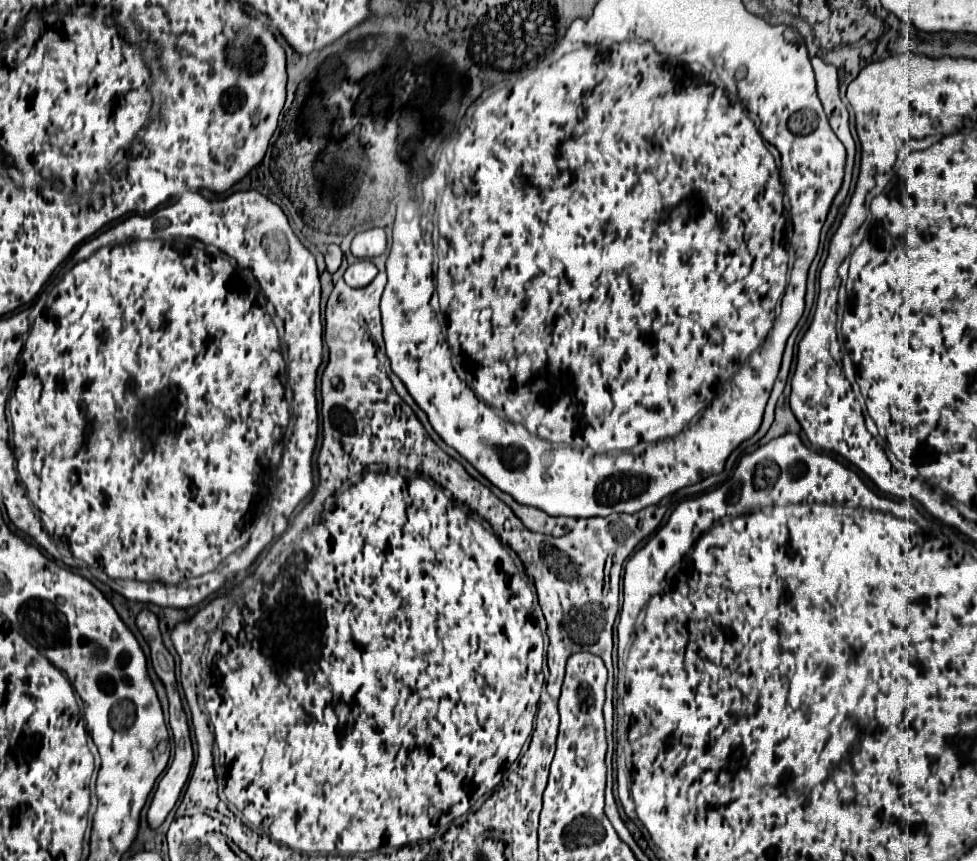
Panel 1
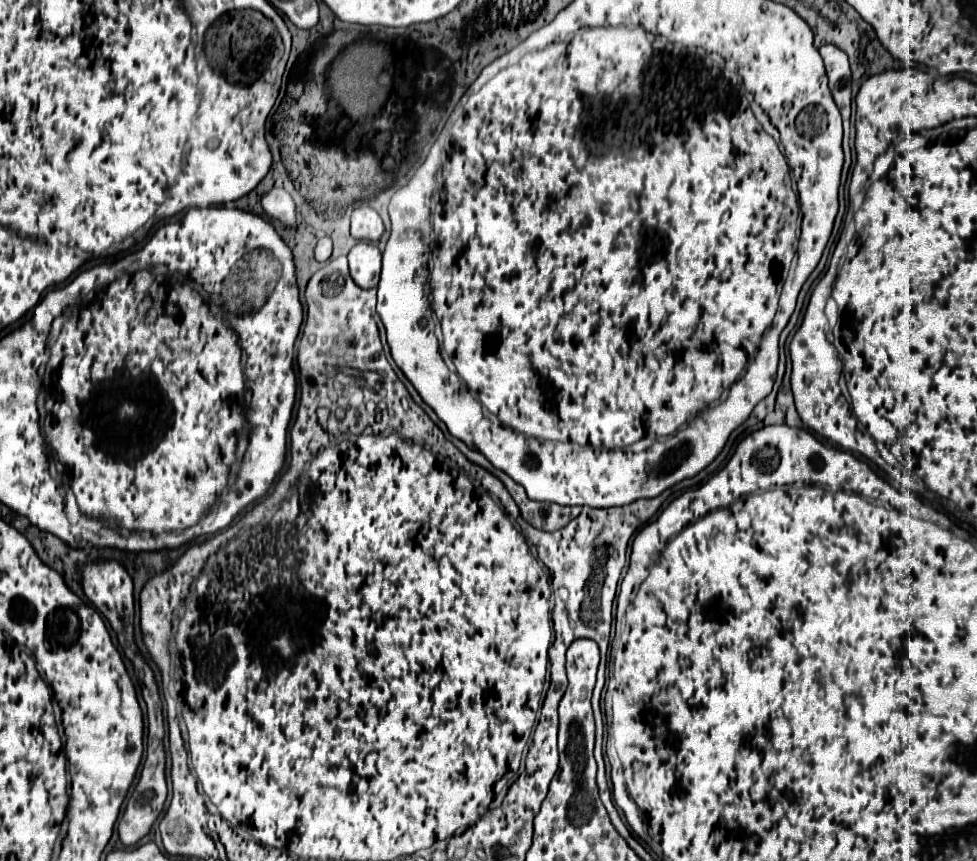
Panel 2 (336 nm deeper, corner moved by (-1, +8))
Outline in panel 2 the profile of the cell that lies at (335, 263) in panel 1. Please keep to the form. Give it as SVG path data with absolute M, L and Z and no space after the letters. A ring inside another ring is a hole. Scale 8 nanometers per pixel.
M320 238L316 248L314 248L314 258L318 262L326 262L330 258L330 254L332 254L332 240L330 238Z

